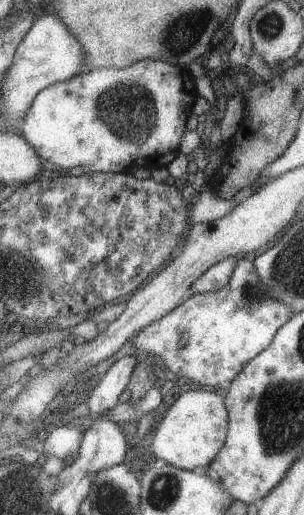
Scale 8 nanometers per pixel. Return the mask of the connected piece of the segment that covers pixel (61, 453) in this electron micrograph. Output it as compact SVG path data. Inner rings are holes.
M73 425L50 428L47 434L41 436L43 452L54 455L63 462L74 460L78 450L78 444L82 439L80 430Z

